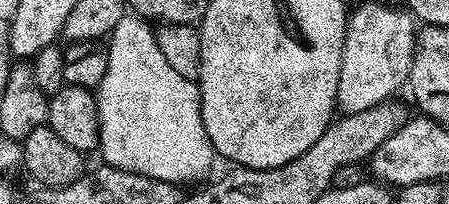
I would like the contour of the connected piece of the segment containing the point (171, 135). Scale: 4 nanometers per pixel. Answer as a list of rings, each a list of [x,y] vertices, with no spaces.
[[[138,16],[123,17],[117,28],[111,31],[105,49],[105,76],[101,76],[101,84],[94,91],[99,113],[97,150],[103,153],[102,161],[109,166],[176,184],[188,184],[201,177],[210,168],[211,161],[216,161],[217,155],[201,120],[198,85],[185,80],[185,76],[180,76],[168,64],[161,48],[157,48],[155,30]]]

